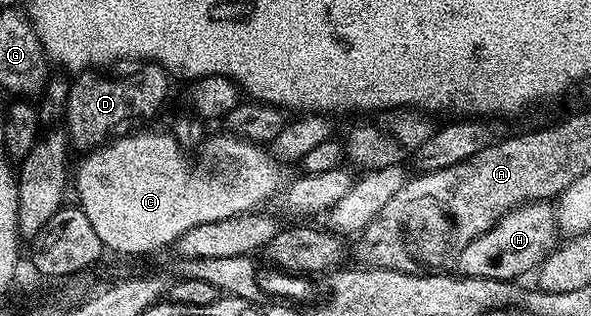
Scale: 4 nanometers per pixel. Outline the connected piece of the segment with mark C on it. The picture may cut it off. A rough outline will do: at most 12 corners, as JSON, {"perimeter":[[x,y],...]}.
{"perimeter":[[140,129],[73,174],[77,205],[119,254],[284,189],[270,149]]}

